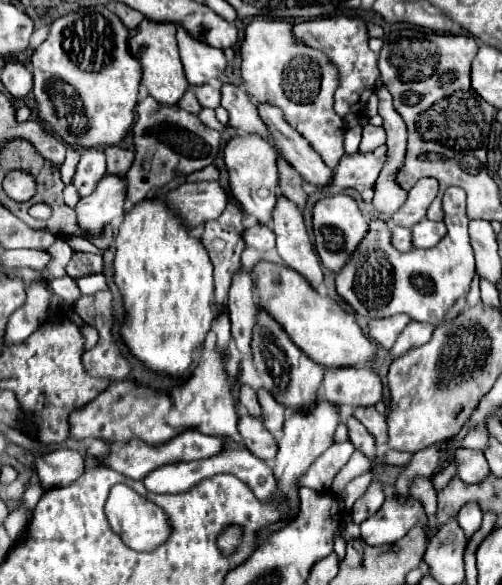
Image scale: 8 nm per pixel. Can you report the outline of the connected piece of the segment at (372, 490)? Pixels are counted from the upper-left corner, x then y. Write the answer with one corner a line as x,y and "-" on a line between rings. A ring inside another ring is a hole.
370,483
366,493
352,507
352,521
360,525
366,517
370,517
384,503
384,487
380,483

